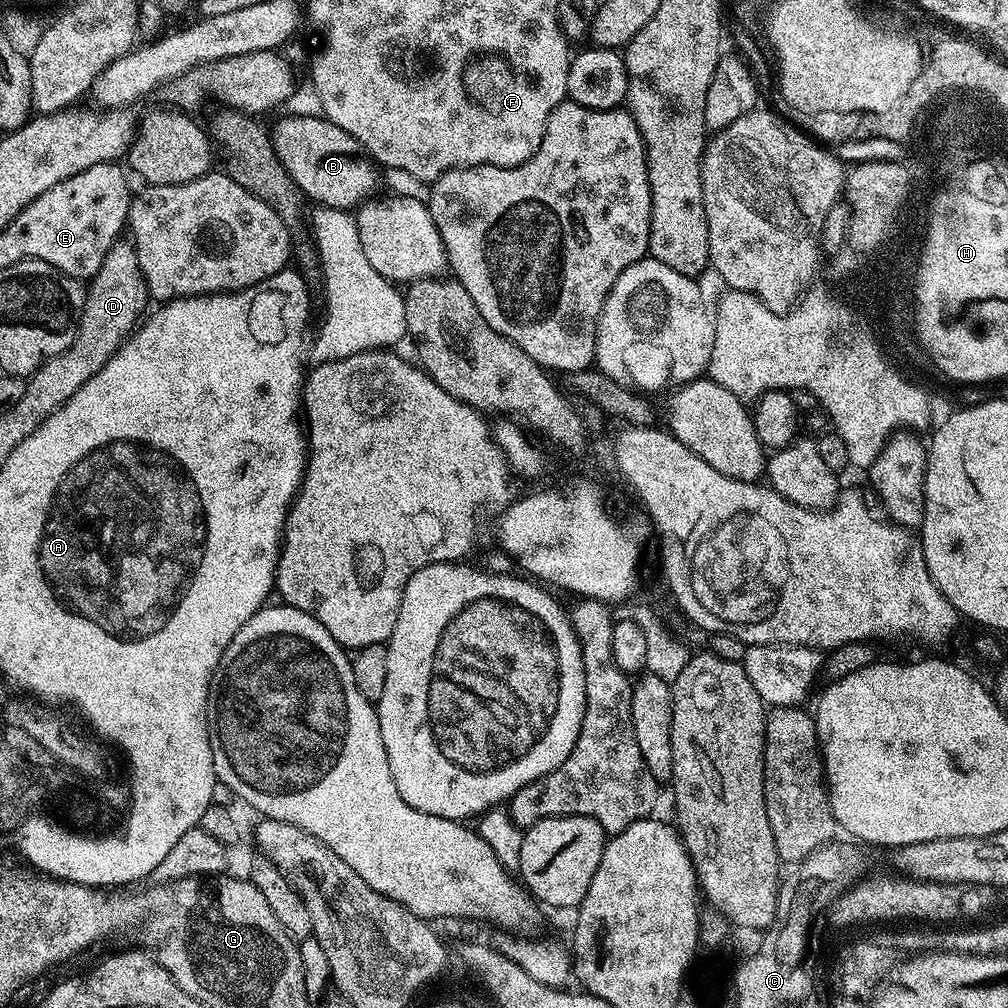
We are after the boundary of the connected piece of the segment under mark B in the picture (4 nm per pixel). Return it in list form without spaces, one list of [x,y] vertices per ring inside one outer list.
[[[289,114],[284,116],[276,125],[271,125],[270,135],[272,145],[278,154],[278,162],[294,178],[294,182],[304,191],[305,197],[309,201],[317,200],[317,205],[325,208],[338,208],[341,210],[352,210],[361,203],[363,194],[367,188],[372,188],[376,184],[377,165],[362,151],[360,144],[342,126],[334,126],[334,122],[324,119],[323,115],[319,116],[298,116]]]

